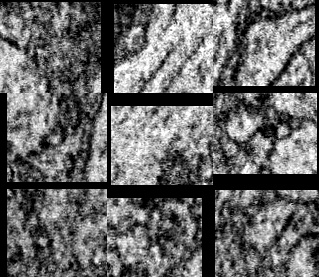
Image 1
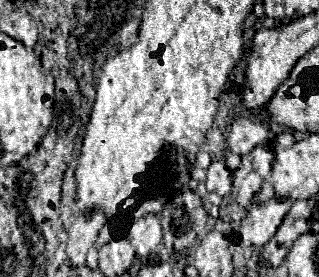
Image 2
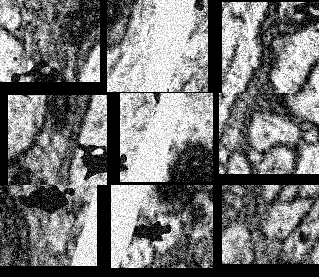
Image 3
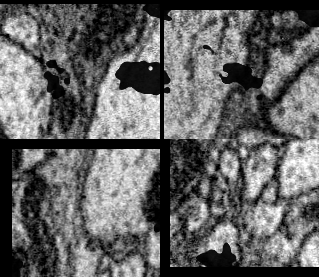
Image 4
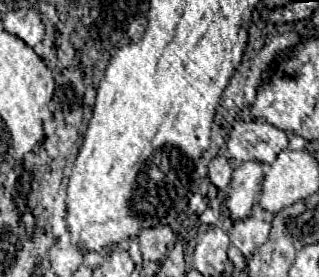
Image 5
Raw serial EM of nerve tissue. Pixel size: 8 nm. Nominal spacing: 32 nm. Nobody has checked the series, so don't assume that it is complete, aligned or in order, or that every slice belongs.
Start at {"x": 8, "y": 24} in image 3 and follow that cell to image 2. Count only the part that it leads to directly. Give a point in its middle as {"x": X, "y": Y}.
{"x": 19, "y": 24}

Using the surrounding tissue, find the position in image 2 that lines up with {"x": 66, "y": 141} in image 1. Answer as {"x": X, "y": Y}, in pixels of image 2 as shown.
{"x": 59, "y": 145}

